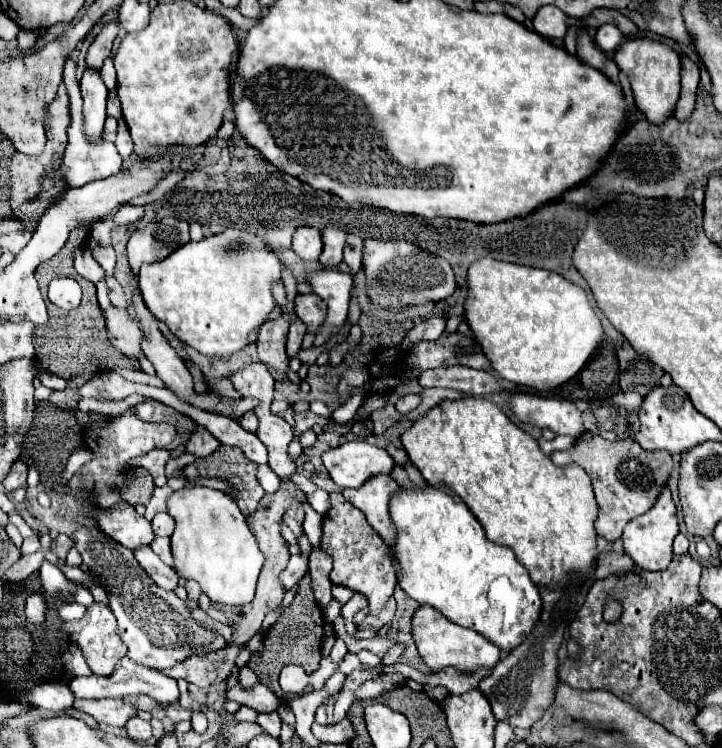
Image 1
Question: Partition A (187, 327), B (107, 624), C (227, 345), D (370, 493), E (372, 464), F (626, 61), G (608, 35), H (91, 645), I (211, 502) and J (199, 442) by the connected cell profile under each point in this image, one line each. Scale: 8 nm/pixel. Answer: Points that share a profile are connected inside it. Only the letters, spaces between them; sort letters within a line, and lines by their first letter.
A C
B H
D
E
F
G
I
J

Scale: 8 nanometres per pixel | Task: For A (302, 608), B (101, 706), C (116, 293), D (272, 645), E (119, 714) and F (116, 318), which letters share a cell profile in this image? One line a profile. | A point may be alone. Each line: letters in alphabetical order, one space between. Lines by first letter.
A D
B E
C
F

